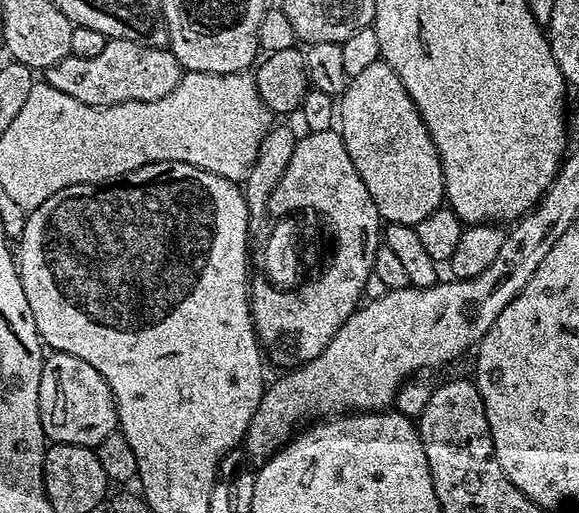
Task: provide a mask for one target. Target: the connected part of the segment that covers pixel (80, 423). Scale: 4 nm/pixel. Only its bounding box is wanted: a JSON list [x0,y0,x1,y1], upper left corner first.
[38,351,117,449]

